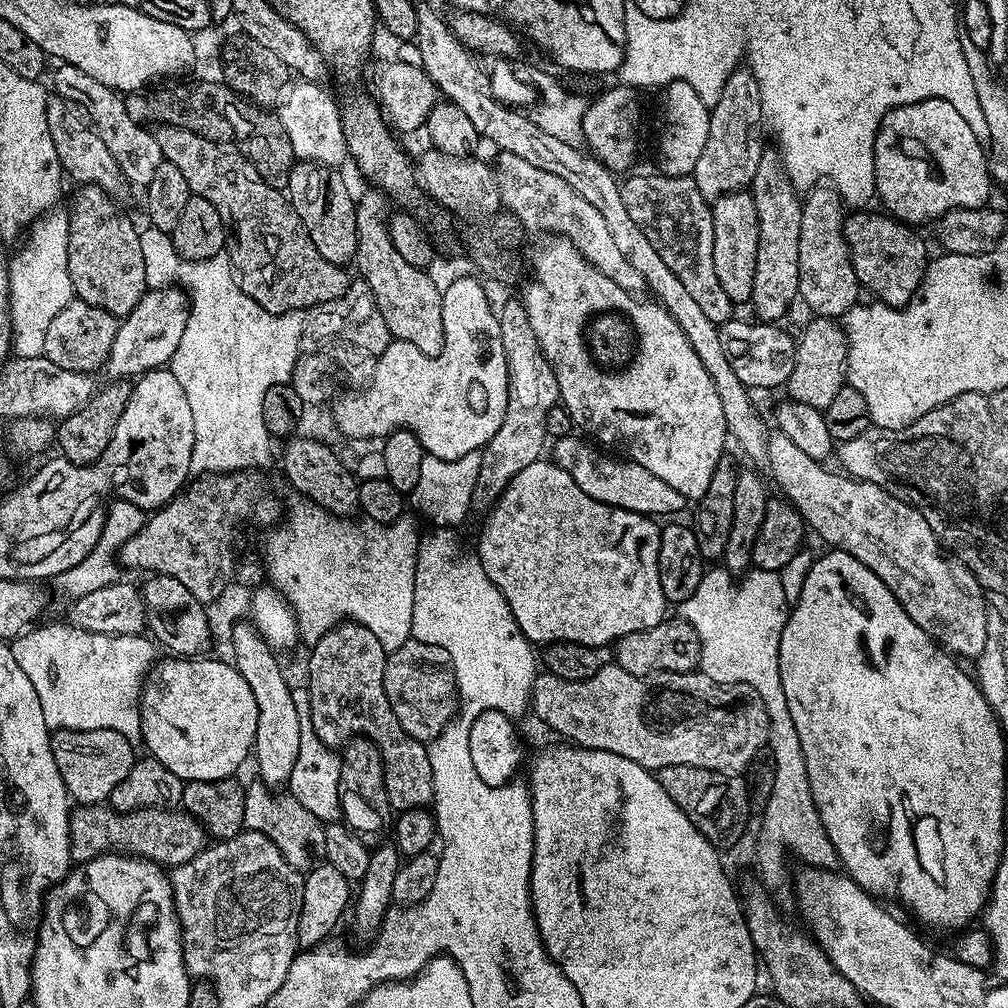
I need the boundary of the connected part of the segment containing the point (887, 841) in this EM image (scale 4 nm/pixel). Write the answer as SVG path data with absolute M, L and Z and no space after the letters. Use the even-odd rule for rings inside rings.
M828 550L821 560L808 568L800 584L800 597L795 597L788 613L788 621L782 630L780 643L780 677L786 694L786 706L790 706L790 718L794 718L794 730L798 730L798 742L802 742L802 754L806 758L806 774L810 778L810 794L818 810L818 818L836 851L836 859L843 871L861 890L877 898L883 892L896 892L896 896L921 920L932 928L963 929L971 920L983 913L992 883L1000 865L1000 855L1006 851L1004 844L1004 740L1000 721L992 713L980 685L955 664L957 661L945 649L902 610L898 598L858 558L839 550Z

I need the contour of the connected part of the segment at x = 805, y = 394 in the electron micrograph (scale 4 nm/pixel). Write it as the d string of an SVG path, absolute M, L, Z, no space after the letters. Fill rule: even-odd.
M812 318L796 340L796 361L786 385L787 395L806 406L821 410L827 408L838 390L846 384L847 362L848 338L843 327L832 318Z

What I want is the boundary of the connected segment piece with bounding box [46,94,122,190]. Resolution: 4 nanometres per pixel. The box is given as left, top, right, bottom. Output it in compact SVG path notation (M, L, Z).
M52 94L46 102L46 126L50 130L50 138L54 138L54 150L58 150L61 169L68 172L77 181L77 185L97 184L99 188L113 190L122 184L120 167L116 160L106 150L102 138L92 127L92 121L88 119L88 113L74 102L66 98Z

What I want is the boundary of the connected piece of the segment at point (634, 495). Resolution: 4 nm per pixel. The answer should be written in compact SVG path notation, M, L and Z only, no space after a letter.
M579 435L559 437L558 463L562 470L566 470L566 474L570 474L570 478L574 478L574 482L578 482L578 486L582 486L584 493L590 494L590 498L611 508L630 510L653 518L668 516L671 512L680 512L684 507L689 507L690 502L686 497L678 494L678 490L674 490L674 486L662 482L662 478L650 474L650 470L646 470L646 466L642 466L630 458L615 460L614 457L599 452L599 450L604 450L597 447L595 443L589 442L583 435L580 435L581 437Z

